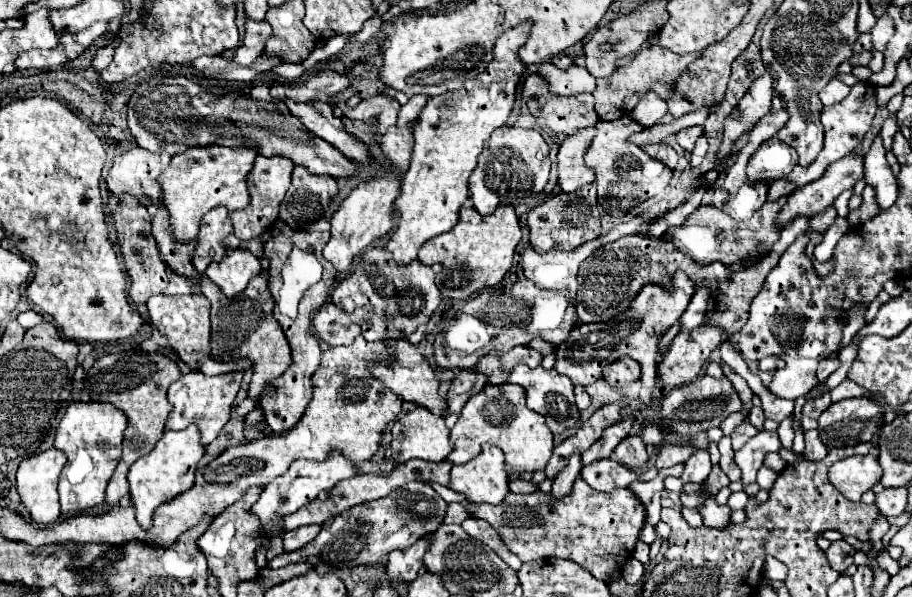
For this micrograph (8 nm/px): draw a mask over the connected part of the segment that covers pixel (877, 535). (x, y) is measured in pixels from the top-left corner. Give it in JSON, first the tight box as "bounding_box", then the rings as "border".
{"bounding_box":[868,518,888,558],"border":[[[878,518],[876,520],[876,526],[872,526],[872,534],[870,534],[870,542],[874,544],[874,550],[872,550],[872,554],[868,554],[870,558],[876,558],[876,552],[882,548],[882,536],[888,532],[888,520],[886,518]]]}

